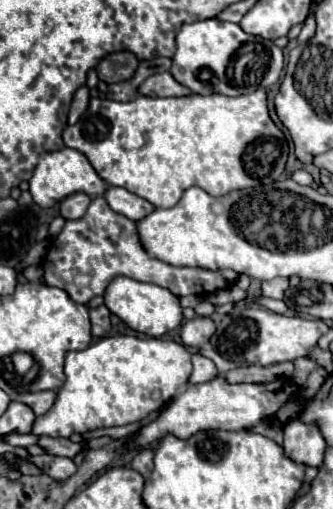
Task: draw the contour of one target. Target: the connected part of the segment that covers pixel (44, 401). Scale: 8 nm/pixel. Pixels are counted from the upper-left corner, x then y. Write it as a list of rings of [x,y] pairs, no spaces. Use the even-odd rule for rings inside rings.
[[[45,390],[45,392],[31,392],[31,394],[21,394],[19,400],[23,404],[27,404],[37,416],[43,416],[51,410],[51,406],[55,404],[57,394],[53,390]]]

